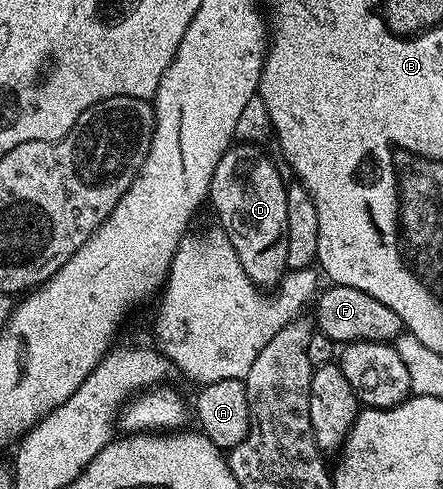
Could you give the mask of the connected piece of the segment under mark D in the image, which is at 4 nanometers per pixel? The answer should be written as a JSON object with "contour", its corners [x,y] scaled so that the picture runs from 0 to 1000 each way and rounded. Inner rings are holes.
{"contour":[[[542,290],[506,307],[503,329],[485,335],[485,352],[472,370],[472,415],[485,421],[492,462],[517,485],[535,515],[535,534],[544,534],[544,550],[553,550],[562,575],[589,591],[621,591],[639,560],[652,554],[643,526],[643,403],[650,376],[621,344],[619,323],[609,315],[603,319],[591,305],[591,299],[571,292]]]}

